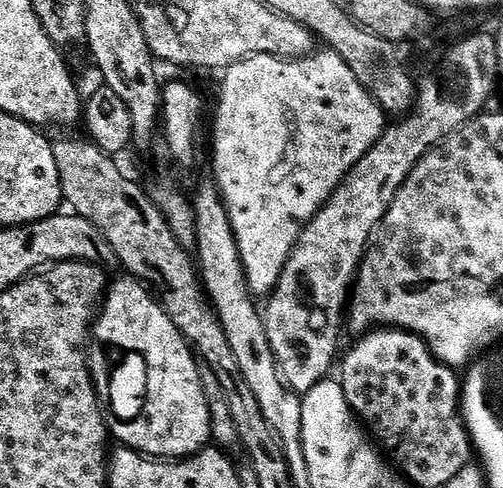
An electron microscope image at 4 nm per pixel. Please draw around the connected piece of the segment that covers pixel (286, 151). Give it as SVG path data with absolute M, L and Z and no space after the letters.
M325 47L322 50L322 53L317 51L310 56L293 60L273 57L271 54L255 54L225 69L223 73L225 78L221 81L221 98L217 101L217 114L213 117L213 173L217 176L215 184L221 190L225 210L231 219L239 255L245 268L245 278L249 284L249 292L261 299L268 298L273 292L277 280L281 278L281 272L289 262L293 248L297 246L303 226L327 204L329 196L341 186L341 182L355 167L355 163L359 163L359 159L367 155L367 151L381 138L387 128L386 113L377 105L375 98L364 89L362 83L359 83L351 67L332 49Z

